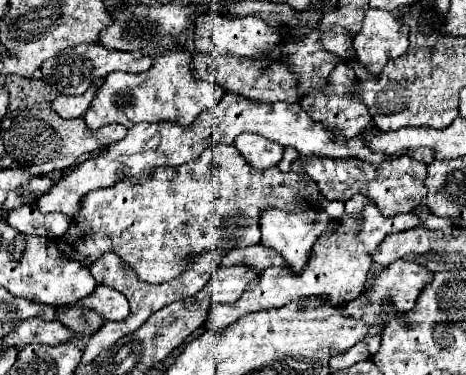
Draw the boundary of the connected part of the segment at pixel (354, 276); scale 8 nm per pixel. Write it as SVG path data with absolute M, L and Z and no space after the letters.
M368 203L362 213L358 215L342 215L340 219L334 219L332 225L328 225L326 233L322 233L314 245L314 255L310 257L306 269L302 275L292 275L290 269L286 267L268 267L258 275L258 281L252 283L242 297L236 303L218 303L210 309L206 327L212 333L218 333L238 321L240 317L252 313L252 311L262 311L262 309L272 309L272 307L282 307L286 303L310 297L310 295L324 295L330 297L330 301L352 301L356 299L366 283L370 263L372 263L372 251L384 237L390 233L400 233L406 229L412 229L422 223L420 213L428 211L428 207L420 205L412 209L410 213L402 213L398 217L382 217L378 213L378 207L374 203Z

